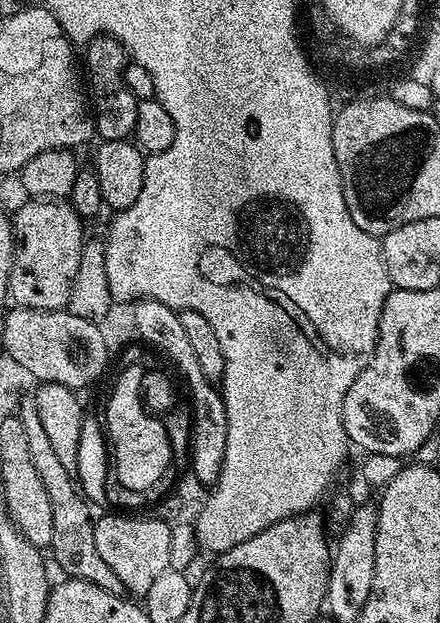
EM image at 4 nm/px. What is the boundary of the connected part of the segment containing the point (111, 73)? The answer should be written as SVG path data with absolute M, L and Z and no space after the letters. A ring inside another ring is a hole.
M96 35L86 44L87 71L85 67L85 87L89 92L89 107L95 121L95 135L100 140L126 139L134 132L137 102L134 93L123 79L123 69L129 63L129 56L123 46L110 35Z

